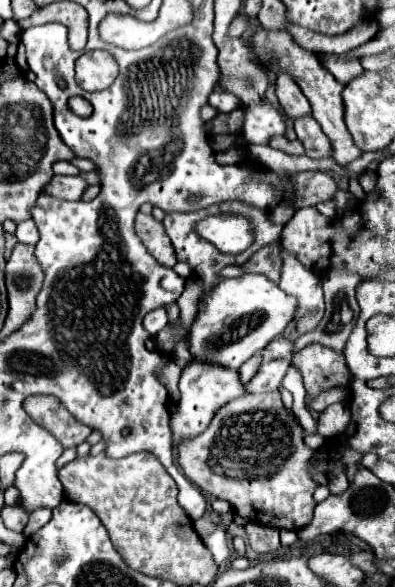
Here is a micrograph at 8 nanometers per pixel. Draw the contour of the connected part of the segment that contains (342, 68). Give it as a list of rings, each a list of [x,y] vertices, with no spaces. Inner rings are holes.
[[[318,55],[318,57],[326,61],[328,71],[330,71],[330,73],[340,81],[340,83],[350,83],[350,79],[358,77],[358,75],[364,71],[358,59],[352,59],[352,61],[340,63],[340,61],[336,61],[336,59],[334,59],[336,55]]]

